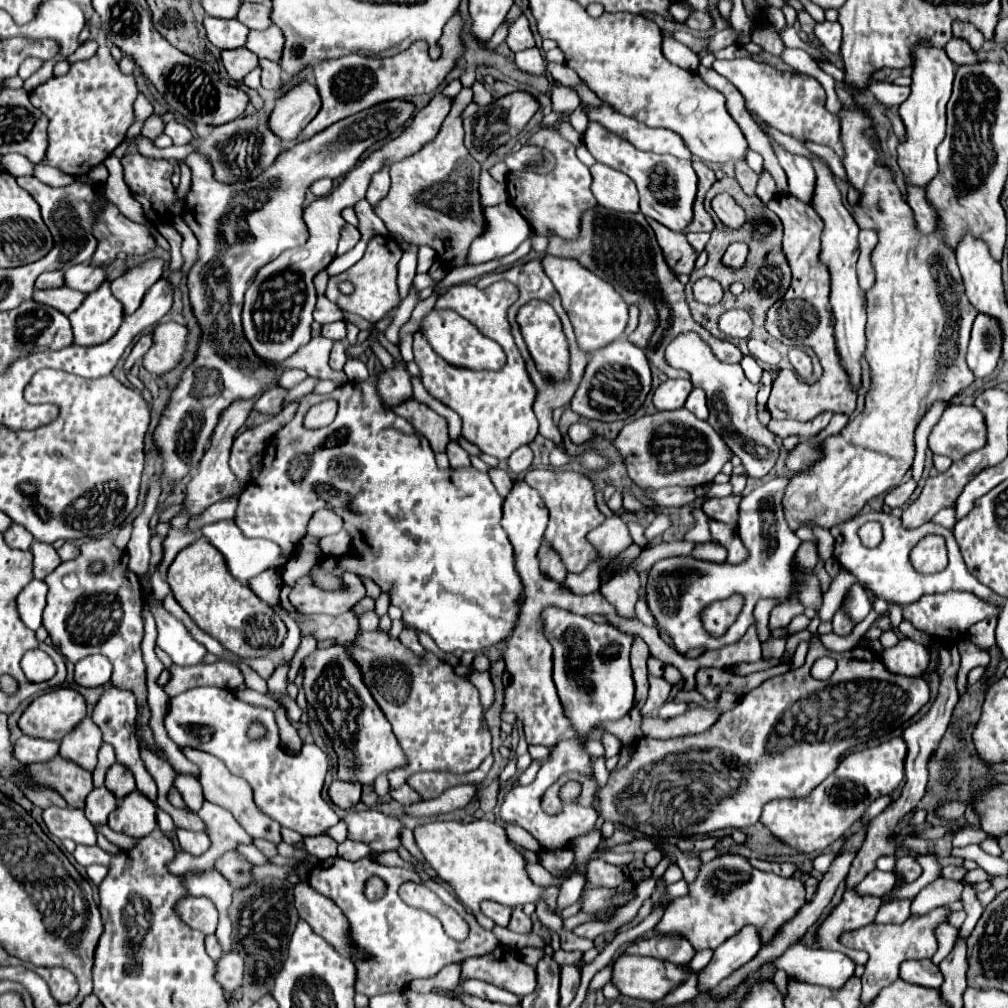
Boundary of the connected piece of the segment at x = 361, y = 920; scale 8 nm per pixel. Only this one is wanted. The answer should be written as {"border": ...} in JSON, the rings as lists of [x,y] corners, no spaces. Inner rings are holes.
{"border":[[[336,856],[336,858],[320,860],[318,866],[312,868],[312,888],[324,894],[326,898],[334,900],[336,906],[348,918],[350,944],[352,944],[350,960],[352,964],[356,964],[354,990],[368,998],[376,994],[386,994],[386,992],[404,992],[404,988],[408,988],[408,984],[414,978],[432,978],[448,964],[462,962],[468,956],[482,956],[498,946],[498,940],[494,938],[494,934],[484,930],[476,922],[474,914],[470,914],[442,884],[434,880],[422,880],[416,872],[406,868],[388,868],[388,866],[370,862],[366,858],[350,862]],[[372,876],[382,878],[388,886],[388,892],[378,900],[368,900],[364,894],[366,882]],[[406,880],[424,882],[436,896],[440,896],[440,900],[446,906],[454,908],[468,922],[470,936],[464,942],[456,942],[444,932],[436,916],[428,914],[426,910],[408,906],[398,896],[398,888]]]}

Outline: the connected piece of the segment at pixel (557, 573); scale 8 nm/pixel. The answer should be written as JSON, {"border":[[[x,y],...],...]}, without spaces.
{"border":[[[542,542],[540,550],[538,550],[538,558],[540,558],[540,562],[542,562],[540,568],[542,568],[542,572],[544,572],[546,576],[550,576],[550,578],[556,580],[556,582],[562,582],[562,580],[564,580],[564,576],[566,576],[568,572],[566,572],[566,568],[564,568],[560,556],[554,552],[554,548],[548,546],[548,542]]]}

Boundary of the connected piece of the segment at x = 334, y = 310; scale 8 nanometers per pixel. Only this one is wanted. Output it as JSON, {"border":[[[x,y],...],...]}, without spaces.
{"border":[[[318,296],[318,304],[316,304],[316,310],[314,310],[314,320],[316,322],[336,322],[336,320],[342,320],[344,314],[342,310],[330,302],[326,296]]]}

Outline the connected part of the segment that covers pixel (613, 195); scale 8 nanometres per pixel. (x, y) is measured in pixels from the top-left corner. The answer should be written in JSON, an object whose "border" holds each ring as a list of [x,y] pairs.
{"border":[[[600,162],[590,166],[590,174],[594,178],[592,194],[596,196],[600,206],[618,212],[638,210],[638,190],[626,174],[612,170]]]}

